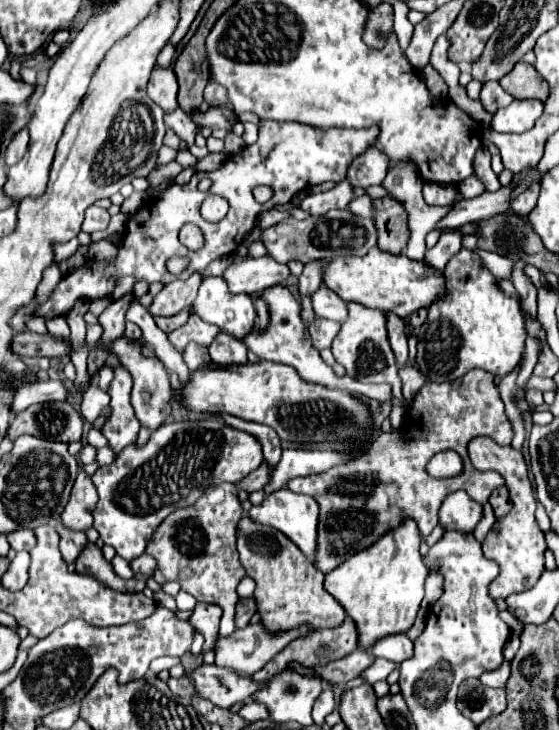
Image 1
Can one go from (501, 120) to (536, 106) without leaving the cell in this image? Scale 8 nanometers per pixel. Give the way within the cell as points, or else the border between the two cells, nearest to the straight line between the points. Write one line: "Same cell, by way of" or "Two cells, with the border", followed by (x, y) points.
Same cell, by way of (521, 113)

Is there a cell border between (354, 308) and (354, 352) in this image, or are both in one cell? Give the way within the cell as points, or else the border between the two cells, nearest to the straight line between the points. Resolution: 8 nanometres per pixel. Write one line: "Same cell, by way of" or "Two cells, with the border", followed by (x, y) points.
Same cell, by way of (353, 330)

